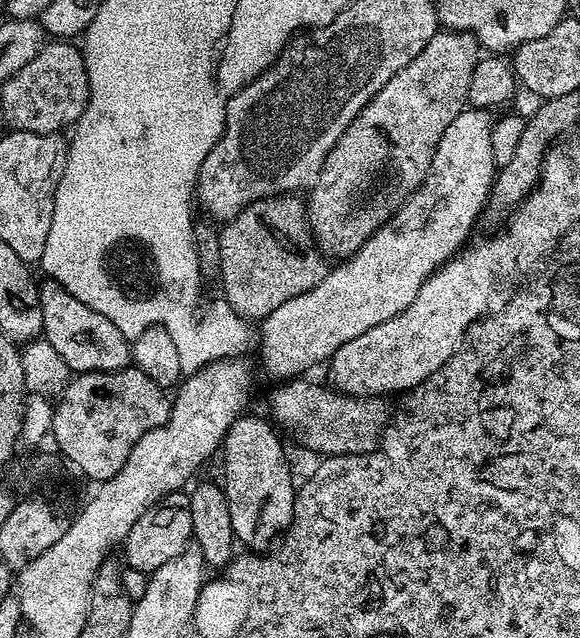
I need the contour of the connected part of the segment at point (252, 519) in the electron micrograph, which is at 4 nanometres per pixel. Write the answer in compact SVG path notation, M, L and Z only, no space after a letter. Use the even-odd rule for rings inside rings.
M251 413L241 415L224 434L222 444L222 486L230 505L232 534L248 546L245 548L256 553L263 552L272 538L275 540L287 531L292 523L298 490L297 484L292 484L292 471L284 460L284 447L276 436L277 428L265 419Z

